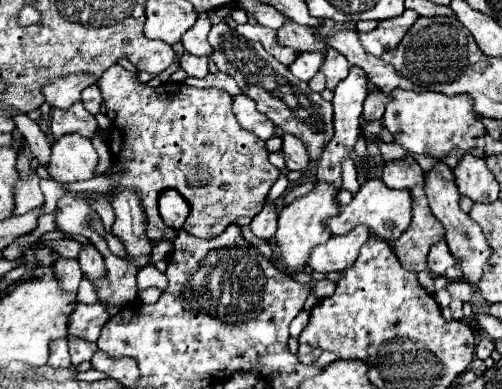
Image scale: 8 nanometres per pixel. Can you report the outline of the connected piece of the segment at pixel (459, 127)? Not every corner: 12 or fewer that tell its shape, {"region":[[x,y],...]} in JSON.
{"region":[[394,90],[384,126],[454,170],[484,156],[468,96]]}

